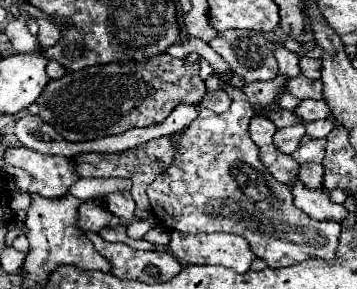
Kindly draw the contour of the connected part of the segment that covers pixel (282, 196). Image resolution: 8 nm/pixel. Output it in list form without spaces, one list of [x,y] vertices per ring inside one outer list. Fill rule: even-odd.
[[[226,85],[224,89],[232,97],[232,107],[222,115],[209,115],[209,109],[197,105],[199,115],[186,129],[174,133],[174,163],[158,175],[152,185],[146,189],[152,205],[152,215],[160,227],[166,231],[182,231],[182,233],[234,233],[244,237],[250,243],[250,249],[256,257],[264,259],[268,267],[288,267],[302,263],[304,259],[326,259],[332,261],[336,257],[336,243],[340,235],[340,223],[336,221],[316,221],[304,211],[296,209],[292,203],[290,187],[272,179],[268,169],[260,163],[258,147],[248,139],[248,121],[254,115],[248,97],[238,89]]]

